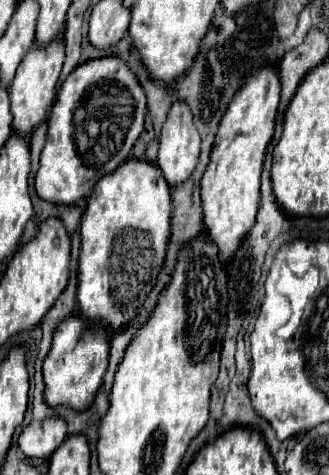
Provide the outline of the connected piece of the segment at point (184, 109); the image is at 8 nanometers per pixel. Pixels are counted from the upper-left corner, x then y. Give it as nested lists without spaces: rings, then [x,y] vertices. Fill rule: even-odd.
[[[176,100],[160,132],[158,168],[170,186],[182,184],[196,168],[200,136],[192,122],[192,112],[184,100]]]

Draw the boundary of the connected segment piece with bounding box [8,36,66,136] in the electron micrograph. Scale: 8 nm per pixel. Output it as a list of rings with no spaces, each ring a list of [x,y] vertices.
[[[58,36],[58,40],[52,40],[52,44],[48,44],[48,48],[32,46],[28,50],[28,56],[24,56],[24,60],[16,72],[16,78],[14,78],[12,86],[8,88],[10,112],[14,116],[12,130],[16,134],[28,136],[34,130],[34,126],[38,126],[40,120],[44,120],[48,116],[48,110],[56,100],[56,82],[62,72],[64,54],[66,54],[66,46],[64,46],[64,40]]]

